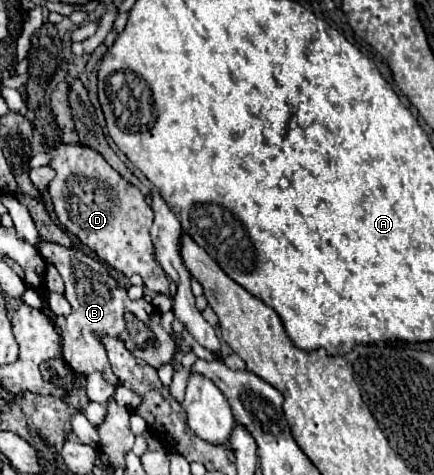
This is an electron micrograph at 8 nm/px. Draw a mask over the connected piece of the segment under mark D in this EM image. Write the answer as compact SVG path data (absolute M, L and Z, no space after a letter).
M60 140L48 150L48 154L50 166L56 170L54 180L48 184L48 194L52 198L58 222L74 234L82 246L96 252L96 256L112 268L128 278L132 274L140 274L150 292L166 294L168 276L154 256L154 246L150 240L152 208L146 202L146 196L136 186L126 182L96 150L88 146L64 144Z

